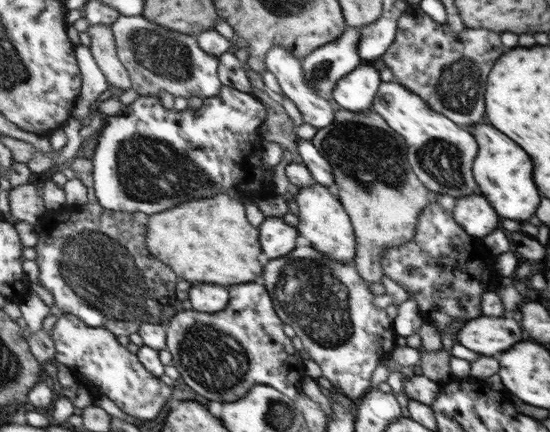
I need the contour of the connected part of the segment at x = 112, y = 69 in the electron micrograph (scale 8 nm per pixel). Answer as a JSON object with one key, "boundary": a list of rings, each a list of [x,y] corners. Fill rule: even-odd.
{"boundary":[[[89,26],[85,31],[90,38],[90,46],[87,49],[106,81],[121,91],[130,89],[129,74],[117,59],[116,45],[110,27]]]}

